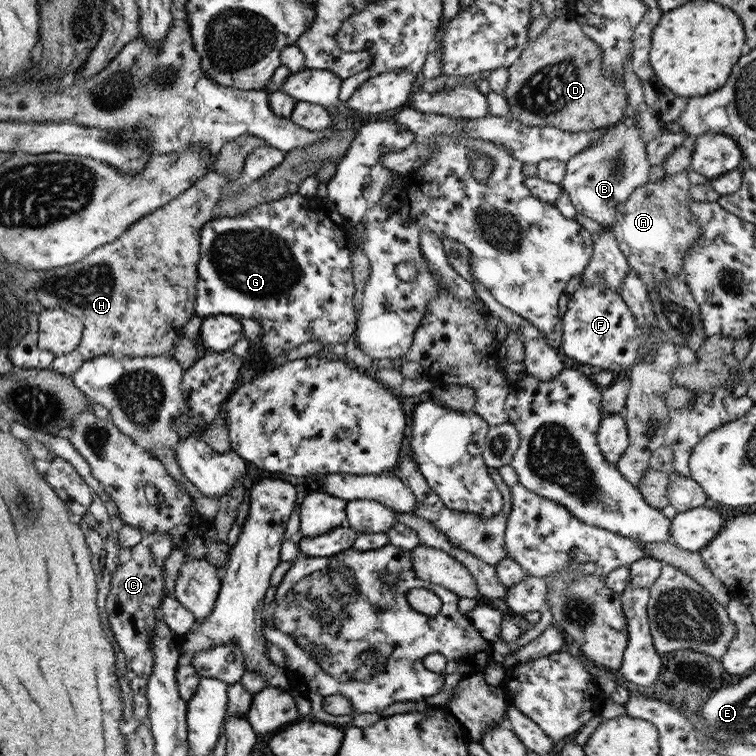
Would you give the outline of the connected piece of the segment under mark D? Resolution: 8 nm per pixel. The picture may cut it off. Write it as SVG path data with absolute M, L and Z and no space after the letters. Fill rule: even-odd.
M557 16L549 21L535 40L527 41L517 60L506 68L508 80L503 95L509 105L509 117L531 127L555 127L563 132L578 133L606 128L625 118L627 94L622 82L607 77L601 69L601 47L588 39L573 20Z

